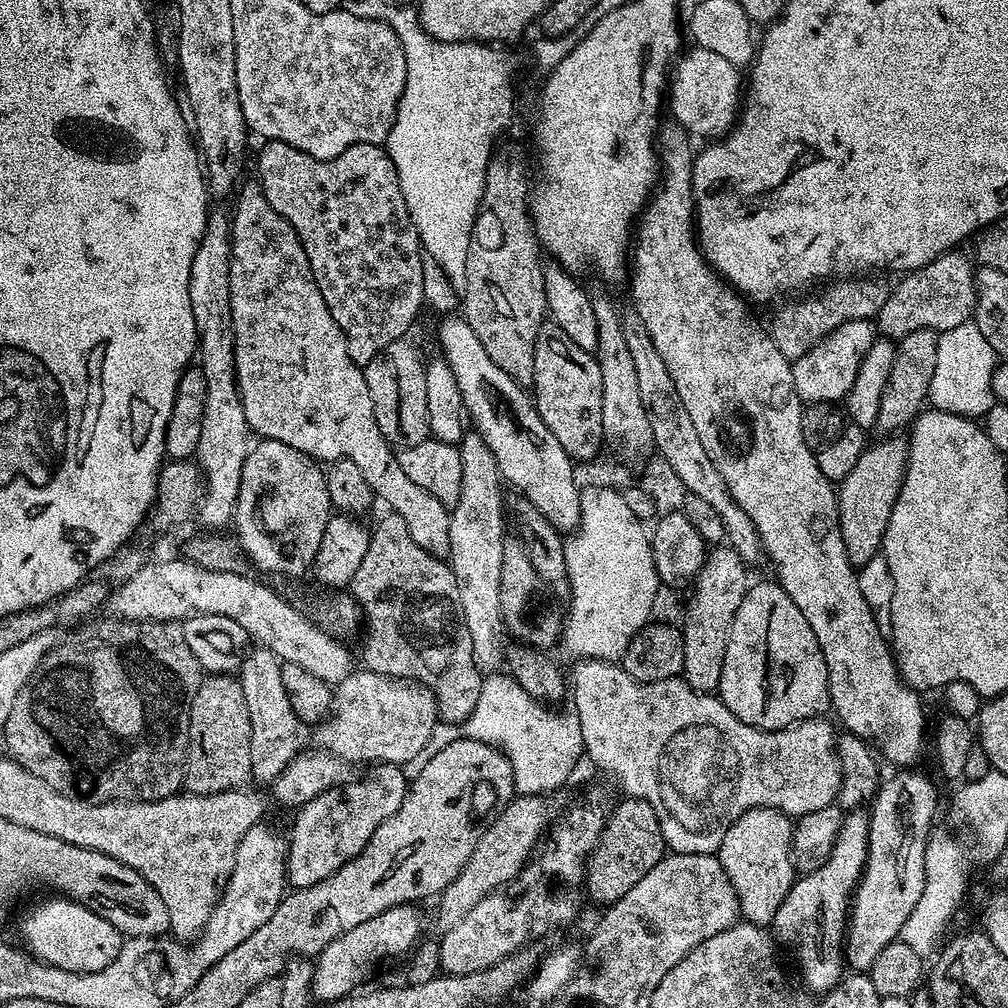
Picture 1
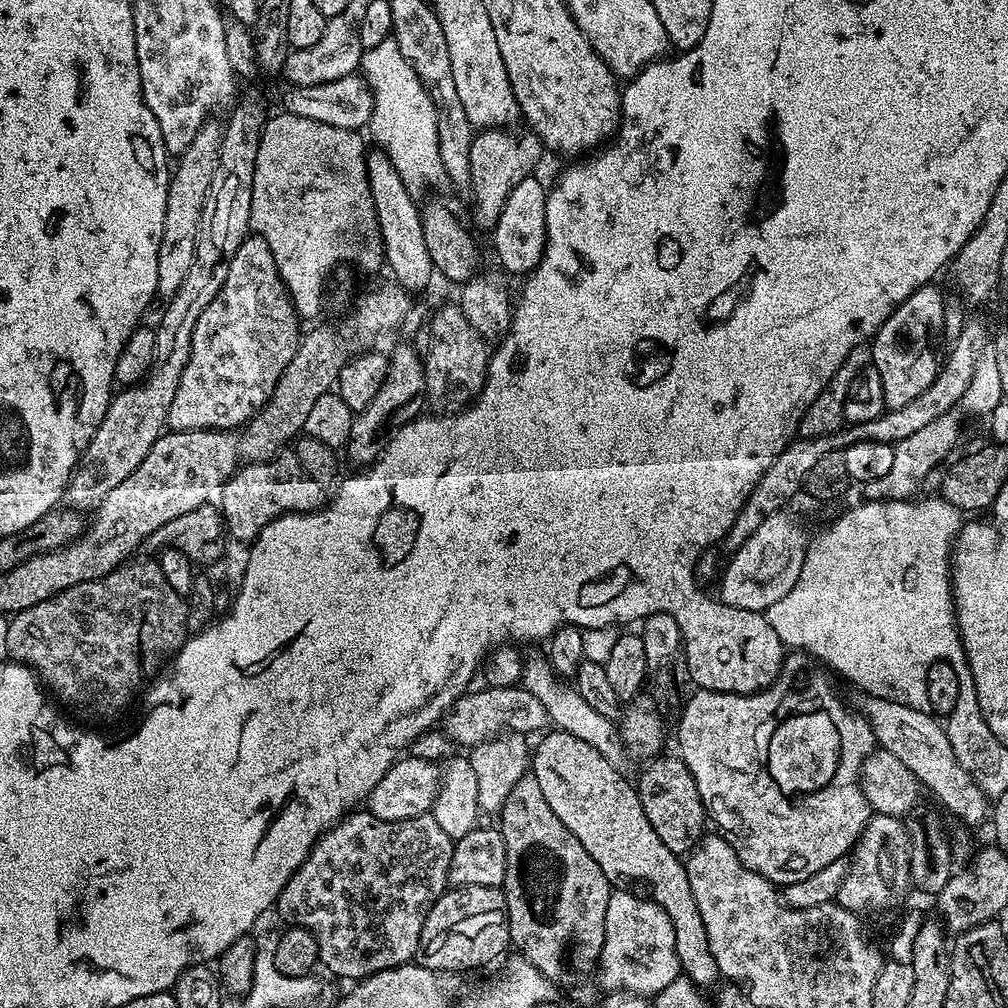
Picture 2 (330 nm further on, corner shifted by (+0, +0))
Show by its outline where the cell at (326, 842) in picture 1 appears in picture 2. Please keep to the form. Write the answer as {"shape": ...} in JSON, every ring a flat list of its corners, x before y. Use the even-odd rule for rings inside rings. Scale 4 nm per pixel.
{"shape":[[356,810,339,820,330,831,325,832,320,837,319,842,310,850,306,862,286,882,282,894,277,898,274,905,275,911,280,911,280,916,288,926,305,928,316,936,316,941,320,947,320,964,328,967,336,976,345,976,348,982,359,982,366,976,373,976,382,970,390,970,394,966,402,966,409,963,420,951,420,935,422,926,438,898,444,895,449,887,448,875,452,865,452,845,454,841,448,837,446,830,440,825,439,819,435,815,415,816,406,818,398,822,386,822,378,818,373,812,367,810]]}

